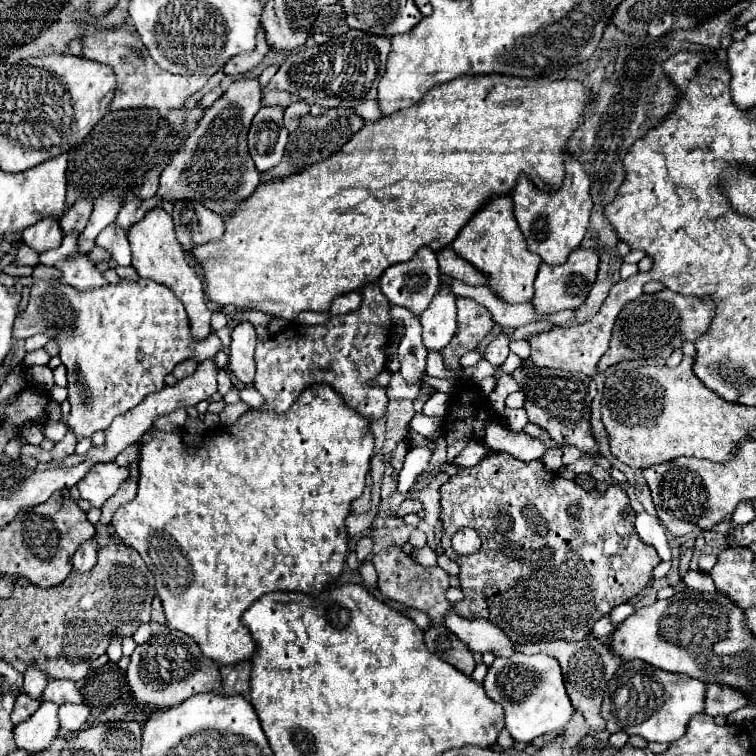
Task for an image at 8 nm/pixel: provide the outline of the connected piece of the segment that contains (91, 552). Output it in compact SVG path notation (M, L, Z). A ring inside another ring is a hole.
M91 539L77 549L73 557L73 571L85 575L95 567L95 563L97 563L97 545L95 545L95 539Z

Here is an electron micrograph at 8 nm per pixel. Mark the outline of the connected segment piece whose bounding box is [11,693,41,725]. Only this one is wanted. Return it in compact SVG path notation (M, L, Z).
M21 693L21 695L17 697L17 701L15 701L13 711L11 711L11 721L13 721L15 725L17 725L17 723L23 723L25 719L29 719L29 717L39 709L39 705L41 705L41 701L35 701L35 699L31 699L29 695Z

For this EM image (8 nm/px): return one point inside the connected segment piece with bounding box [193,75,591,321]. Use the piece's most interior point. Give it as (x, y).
(413, 179)

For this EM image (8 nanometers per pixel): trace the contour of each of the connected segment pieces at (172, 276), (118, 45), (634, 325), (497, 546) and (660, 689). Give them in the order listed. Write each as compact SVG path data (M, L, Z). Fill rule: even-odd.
M155 207L153 211L149 211L145 215L143 221L135 223L129 229L127 239L131 243L133 267L135 267L137 275L169 287L181 299L181 303L185 305L187 319L191 323L191 335L195 335L195 339L205 339L211 331L211 327L209 327L211 311L207 309L205 299L203 299L203 281L201 281L199 273L195 271L195 267L191 265L191 261L187 259L185 251L181 249L181 243L175 237L171 215L167 215L163 209Z
M127 21L121 27L115 29L89 29L83 37L83 57L97 61L97 63L109 63L117 75L117 93L111 101L111 109L129 109L129 107L155 107L161 117L167 115L169 109L177 109L185 103L185 99L207 83L207 77L203 75L171 75L163 71L159 65L153 63L153 59L147 55L147 49L143 47L135 27Z
M661 289L651 295L641 295L623 307L619 313L609 351L599 359L597 373L603 373L607 367L625 361L625 359L667 359L683 343L695 343L707 329L713 315L713 303L699 297L685 297L669 289Z
M489 451L487 457L477 465L477 467L459 467L459 473L455 477L451 477L443 487L441 487L441 521L445 527L441 545L445 555L451 555L453 561L459 563L461 573L459 573L459 581L461 581L461 589L465 593L465 599L455 603L455 611L459 615L463 615L465 619L487 619L491 623L495 623L511 641L515 643L533 643L533 641L557 641L557 639L565 639L565 641L581 641L585 639L591 629L593 623L599 621L603 615L607 615L613 607L627 603L629 599L633 599L635 595L639 595L647 583L651 581L651 569L661 561L655 547L643 543L635 531L635 513L629 507L629 497L623 491L621 485L609 487L605 493L597 493L597 491L585 491L581 489L575 481L567 481L563 477L559 477L553 471L547 471L539 461L517 461L507 453L499 453L499 451ZM571 507L577 507L577 513L569 513ZM463 527L471 527L479 533L481 537L481 549L473 555L457 555L451 549L451 537L463 529Z
M635 659L619 665L617 673L607 685L601 715L607 721L609 733L625 731L627 735L641 735L647 741L673 743L687 731L689 719L703 713L705 691L707 683L699 679L667 673Z

